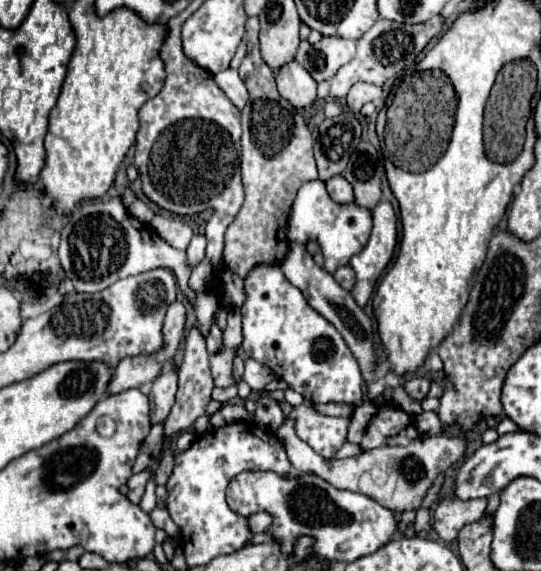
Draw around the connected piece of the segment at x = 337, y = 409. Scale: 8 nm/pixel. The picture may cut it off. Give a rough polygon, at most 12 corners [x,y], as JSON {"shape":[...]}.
{"shape":[[325,403],[313,405],[317,413],[343,415],[353,413],[351,403]]}

